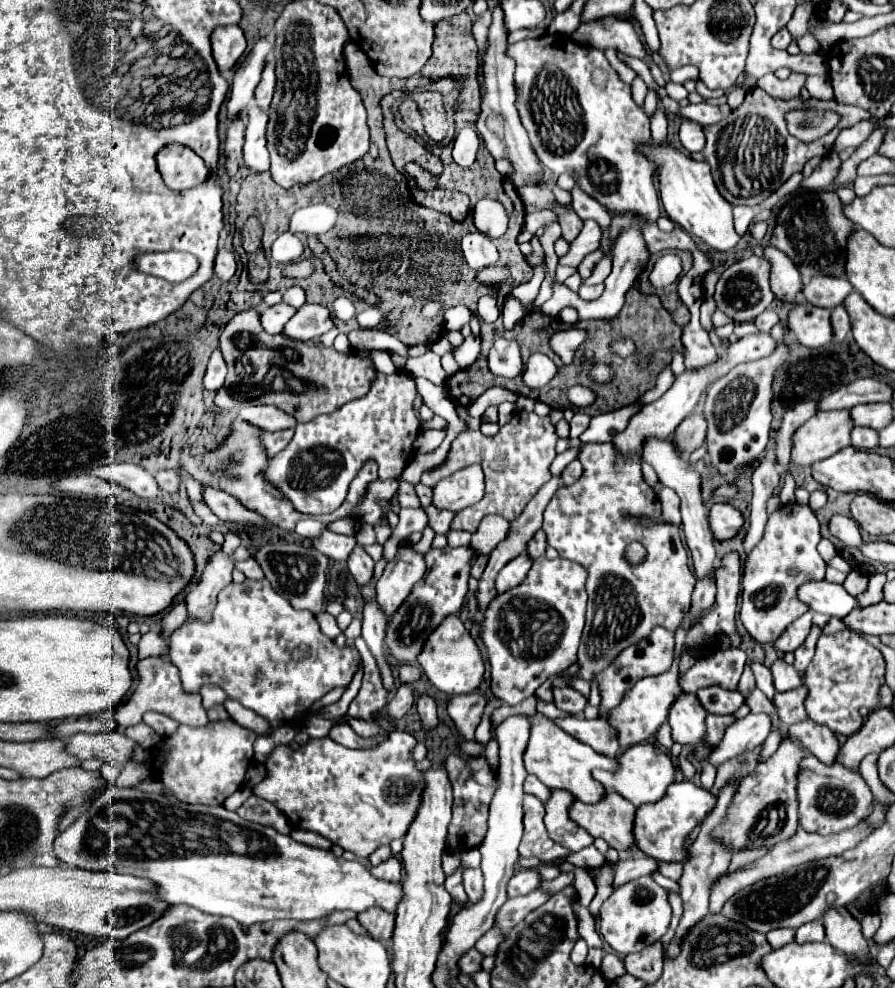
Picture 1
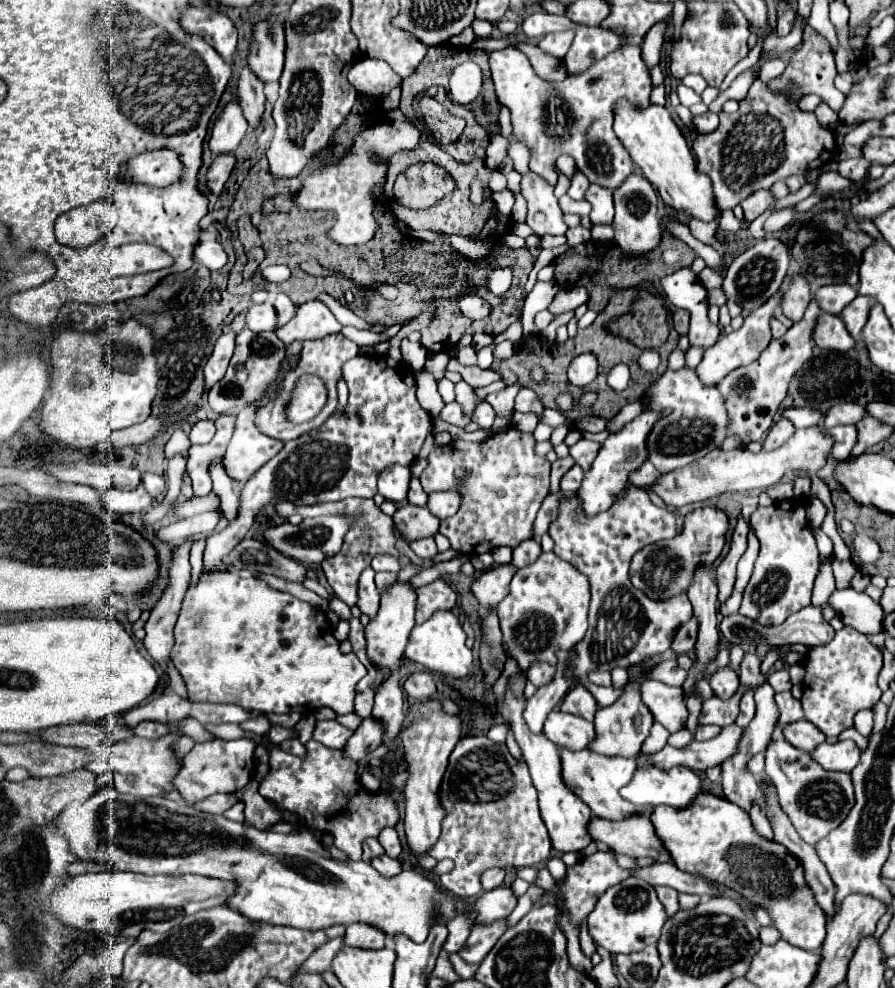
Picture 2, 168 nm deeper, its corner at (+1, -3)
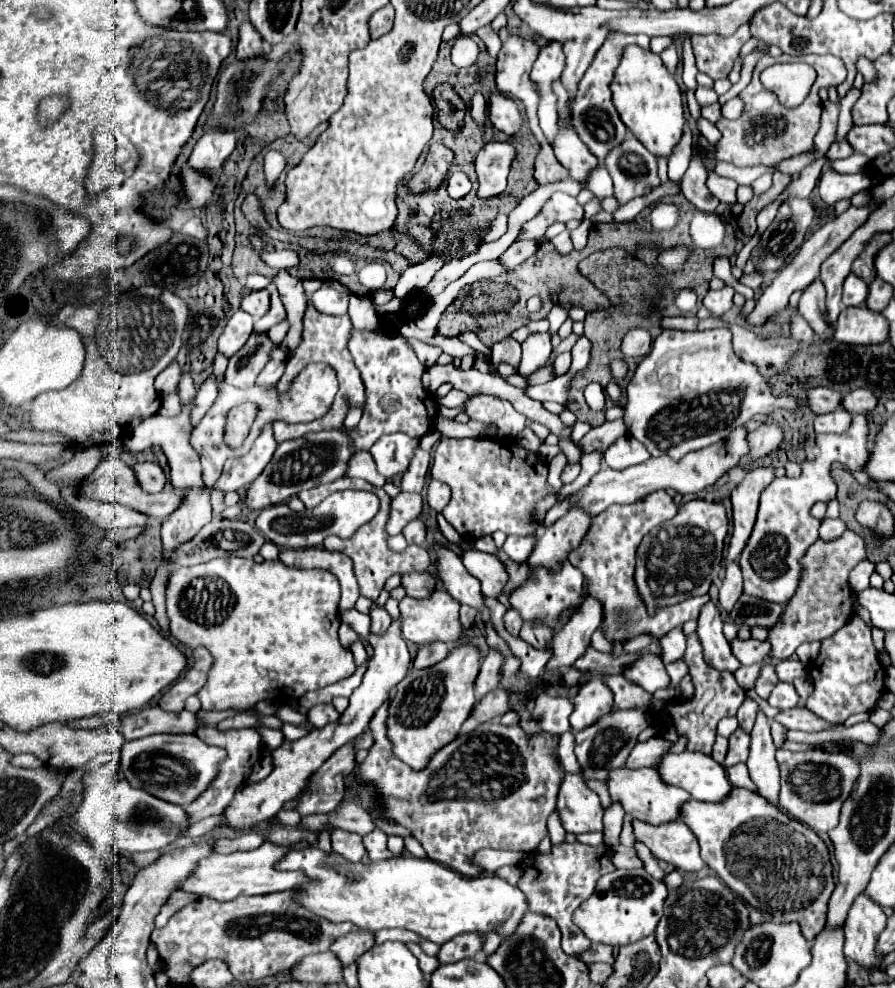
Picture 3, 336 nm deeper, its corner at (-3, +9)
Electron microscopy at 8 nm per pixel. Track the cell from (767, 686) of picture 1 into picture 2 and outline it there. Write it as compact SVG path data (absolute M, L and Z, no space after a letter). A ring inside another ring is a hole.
M746 654L740 664L740 684L752 686L754 690L766 682L766 676L760 672L760 658L754 654Z

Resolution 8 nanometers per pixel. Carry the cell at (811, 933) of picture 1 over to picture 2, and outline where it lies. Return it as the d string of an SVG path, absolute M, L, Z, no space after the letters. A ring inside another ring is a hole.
M698 794L692 804L680 810L672 806L656 806L650 820L676 868L690 874L702 874L750 902L772 906L772 914L776 914L774 926L782 932L784 940L802 950L822 950L826 916L820 906L816 906L812 890L808 890L804 882L800 862L796 862L784 846L760 838L752 830L750 816L744 810L738 810L726 798Z

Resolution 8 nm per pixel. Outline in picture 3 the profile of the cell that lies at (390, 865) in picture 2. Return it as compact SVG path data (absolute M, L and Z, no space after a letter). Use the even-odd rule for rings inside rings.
M374 828L372 834L364 836L364 848L368 852L368 856L372 858L372 862L382 862L382 860L390 860L392 854L386 848L386 834L380 828Z

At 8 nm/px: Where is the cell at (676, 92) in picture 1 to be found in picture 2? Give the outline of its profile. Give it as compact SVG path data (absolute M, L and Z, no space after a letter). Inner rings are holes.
M678 84L676 94L678 94L678 98L680 98L680 104L686 106L686 108L692 106L692 104L698 104L698 102L700 102L700 96L698 96L692 88L688 88L688 86L684 86L684 84Z

